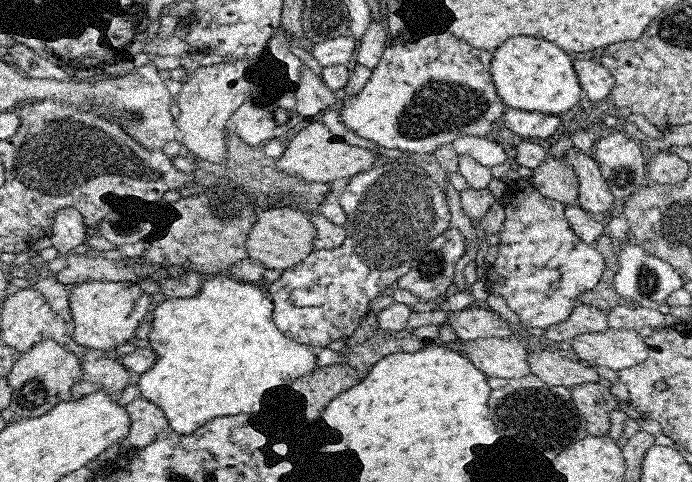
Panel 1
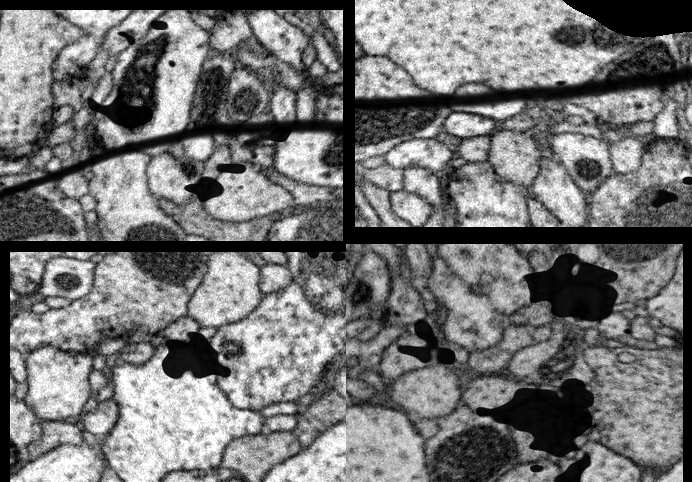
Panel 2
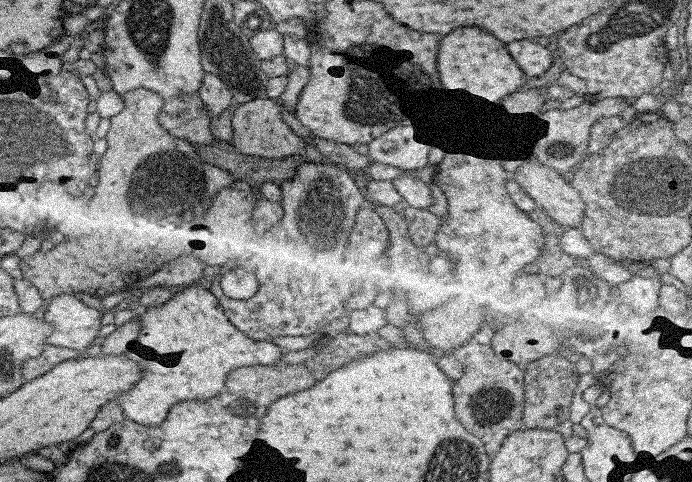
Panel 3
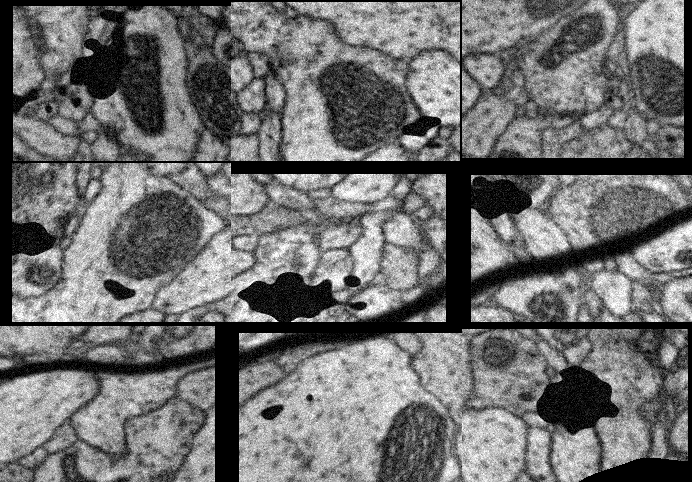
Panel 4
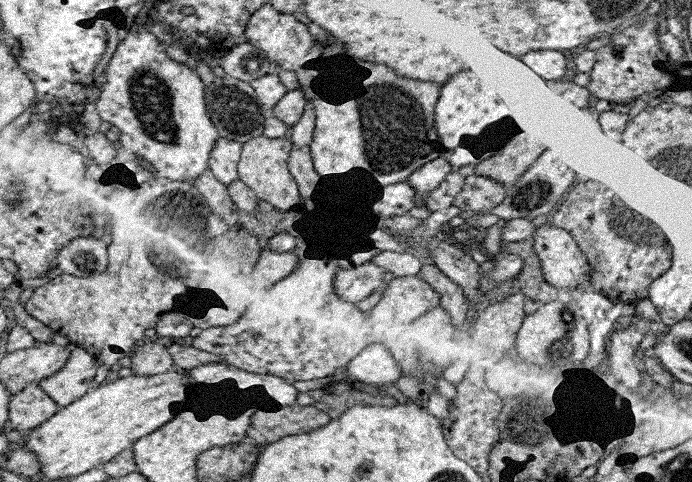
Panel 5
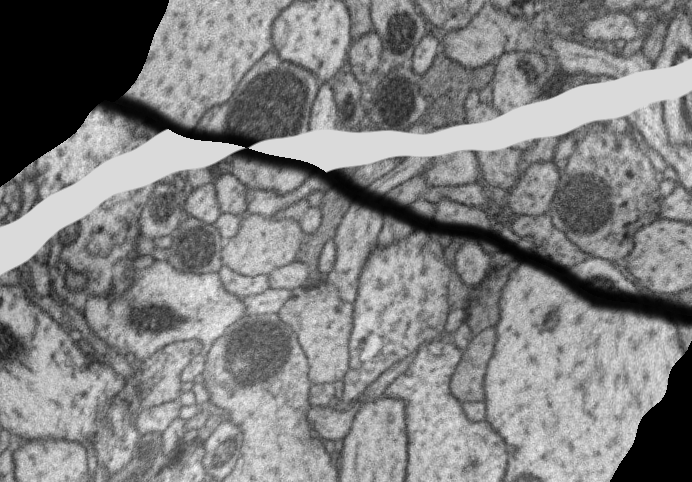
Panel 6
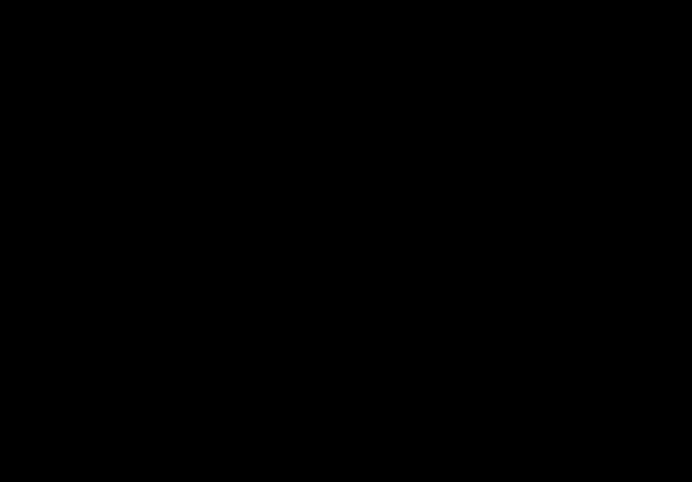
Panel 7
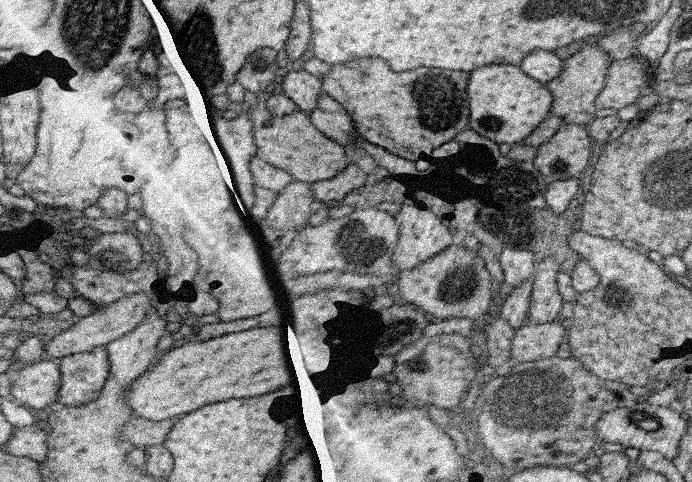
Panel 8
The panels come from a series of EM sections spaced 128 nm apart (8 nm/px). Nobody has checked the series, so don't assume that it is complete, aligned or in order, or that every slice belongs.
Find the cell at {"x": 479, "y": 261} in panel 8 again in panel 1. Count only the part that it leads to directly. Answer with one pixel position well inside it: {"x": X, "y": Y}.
{"x": 504, "y": 358}

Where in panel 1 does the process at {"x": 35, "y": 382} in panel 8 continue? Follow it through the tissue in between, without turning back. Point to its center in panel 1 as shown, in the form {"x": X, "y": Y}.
{"x": 107, "y": 375}

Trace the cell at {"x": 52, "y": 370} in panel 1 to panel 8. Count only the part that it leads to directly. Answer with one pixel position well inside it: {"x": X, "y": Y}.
{"x": 111, "y": 322}

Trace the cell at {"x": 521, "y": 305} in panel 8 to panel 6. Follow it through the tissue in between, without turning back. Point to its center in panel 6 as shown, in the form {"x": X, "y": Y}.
{"x": 451, "y": 166}

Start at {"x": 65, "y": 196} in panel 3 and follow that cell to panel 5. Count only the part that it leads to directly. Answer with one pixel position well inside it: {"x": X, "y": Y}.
{"x": 85, "y": 256}

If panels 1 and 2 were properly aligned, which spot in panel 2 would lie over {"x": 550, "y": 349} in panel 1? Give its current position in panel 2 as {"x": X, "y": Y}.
{"x": 484, "y": 379}

